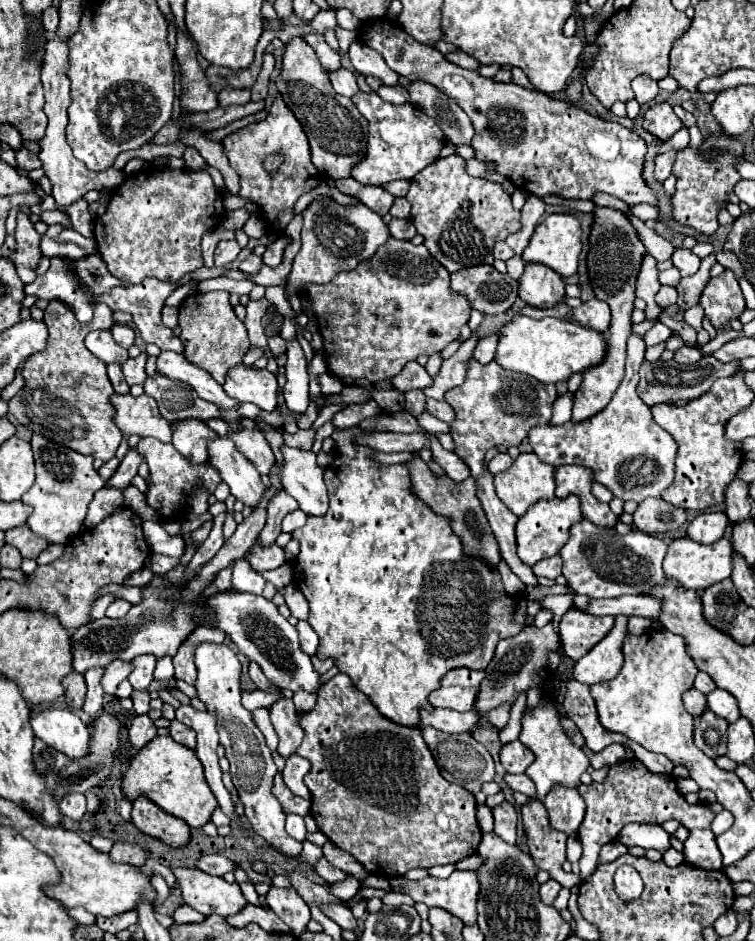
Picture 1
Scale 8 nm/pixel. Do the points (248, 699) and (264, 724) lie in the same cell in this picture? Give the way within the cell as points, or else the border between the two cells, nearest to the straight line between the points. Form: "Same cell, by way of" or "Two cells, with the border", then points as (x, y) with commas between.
Two cells, with the border (251, 712), (255, 711), (255, 709), (259, 709), (259, 707), (263, 707), (264, 709), (266, 709), (267, 713), (269, 713)

